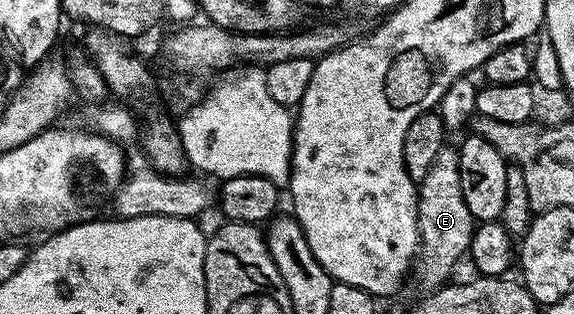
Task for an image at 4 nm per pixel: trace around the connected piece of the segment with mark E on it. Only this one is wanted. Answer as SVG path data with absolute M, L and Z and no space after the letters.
M444 145L437 153L437 161L425 173L425 181L417 185L419 193L419 254L413 264L413 279L419 282L420 292L438 291L452 278L459 258L471 250L471 238L477 221L465 205L465 193L461 193L461 165L459 152L454 146Z

